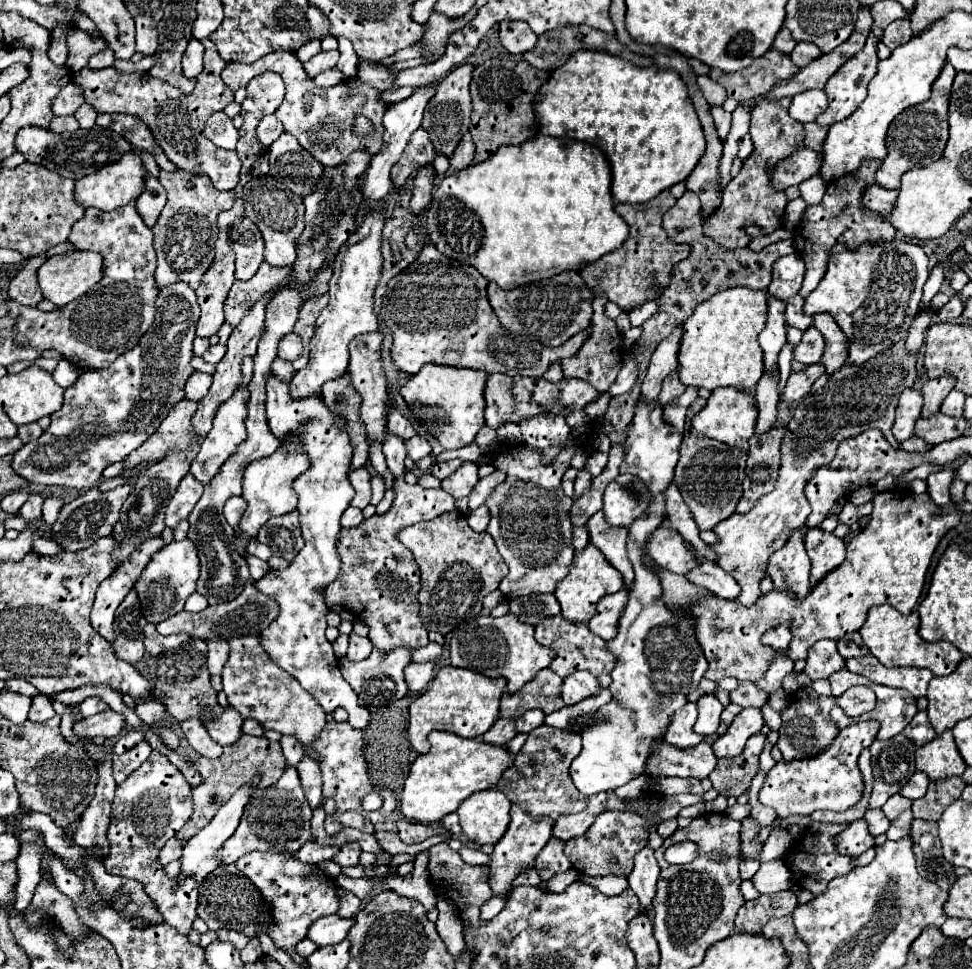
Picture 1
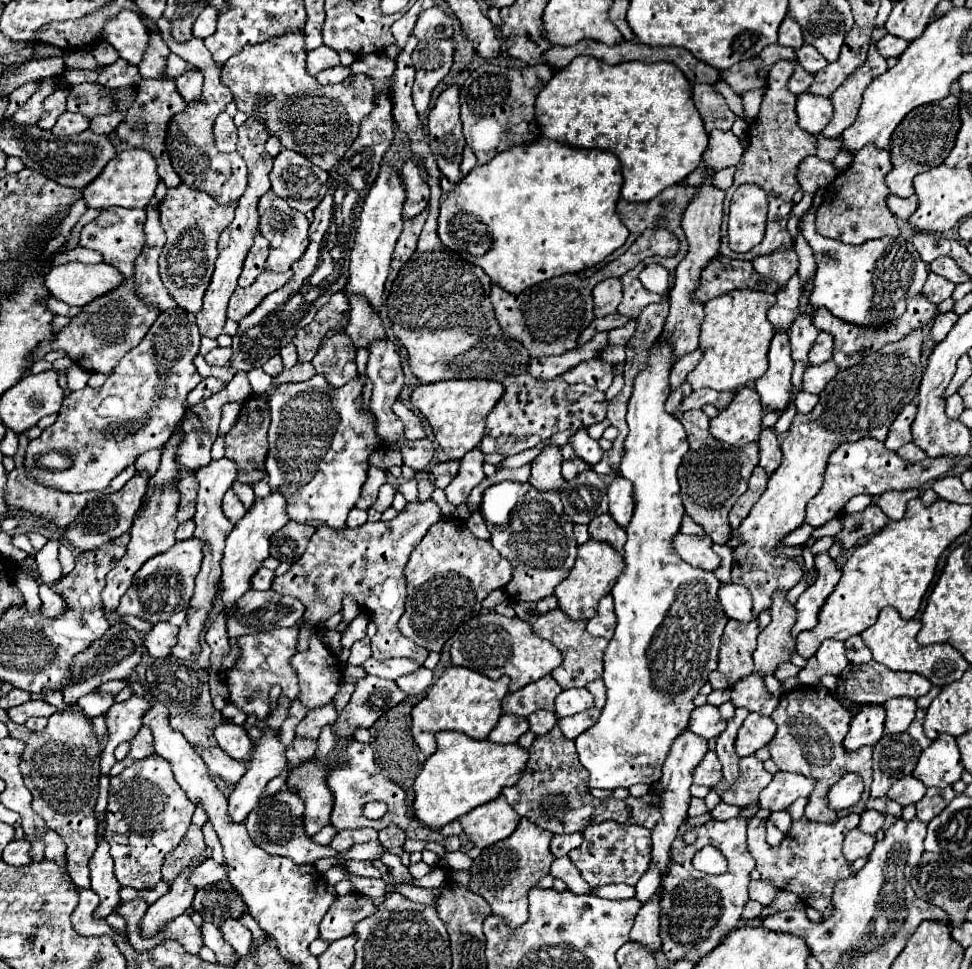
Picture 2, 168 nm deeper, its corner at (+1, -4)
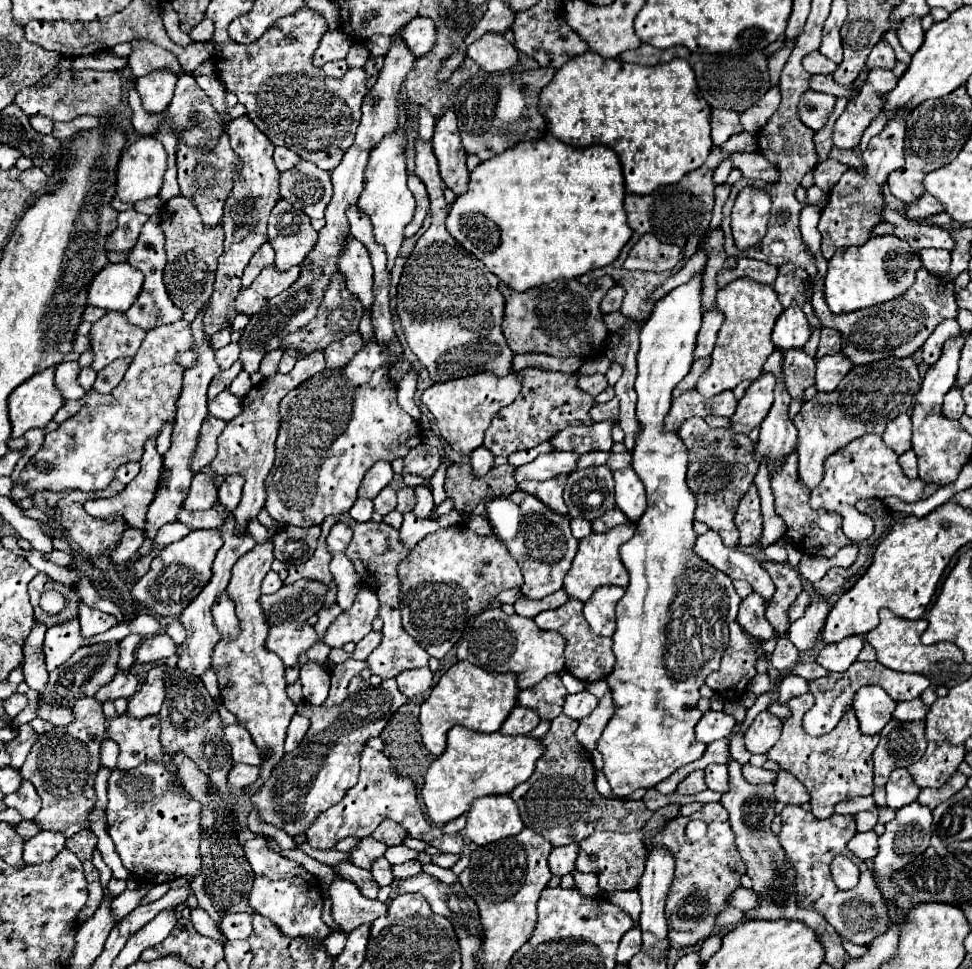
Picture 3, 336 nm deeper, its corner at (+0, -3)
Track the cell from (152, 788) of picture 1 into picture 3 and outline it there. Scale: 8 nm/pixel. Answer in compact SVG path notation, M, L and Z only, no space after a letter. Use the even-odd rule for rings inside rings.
M142 762L138 768L132 768L132 770L118 770L114 768L112 770L112 776L108 778L108 808L106 808L106 820L108 820L108 834L112 836L114 840L114 846L116 846L116 852L118 856L122 858L122 866L134 876L138 878L140 882L150 882L150 880L176 880L180 876L196 876L200 872L200 860L198 860L198 844L200 844L200 810L202 810L202 804L200 802L194 802L186 792L180 792L178 784L174 784L174 776L172 776L172 770L168 770L166 762Z

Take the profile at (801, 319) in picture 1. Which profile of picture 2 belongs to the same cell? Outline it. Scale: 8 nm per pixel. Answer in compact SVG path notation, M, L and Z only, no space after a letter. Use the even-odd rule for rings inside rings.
M799 315L799 319L795 319L793 327L789 329L789 341L791 341L791 357L793 357L793 361L799 361L805 367L809 367L809 351L811 351L811 347L815 343L817 333L819 331L811 323L811 317Z

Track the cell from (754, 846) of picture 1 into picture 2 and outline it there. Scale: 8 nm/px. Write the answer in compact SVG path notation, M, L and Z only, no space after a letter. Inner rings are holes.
M851 813L833 823L815 823L809 819L797 819L791 823L791 829L785 833L783 841L777 847L766 843L766 822L753 817L747 825L747 845L757 861L757 871L761 873L763 883L773 883L777 889L795 893L805 905L817 909L821 915L831 915L833 911L833 885L837 879L851 877L851 863L843 857L841 845L845 835L859 825L859 815ZM801 839L807 839L801 843Z

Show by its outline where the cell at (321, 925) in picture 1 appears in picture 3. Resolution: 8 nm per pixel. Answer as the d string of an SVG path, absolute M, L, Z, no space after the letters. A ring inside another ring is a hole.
M336 878L330 884L330 900L332 900L332 920L338 928L348 934L362 924L374 922L386 914L388 906L380 900L368 900L360 894L360 890L344 878Z

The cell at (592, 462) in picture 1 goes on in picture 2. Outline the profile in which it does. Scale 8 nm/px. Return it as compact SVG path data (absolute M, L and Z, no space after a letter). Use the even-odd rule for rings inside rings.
M581 429L581 431L575 431L569 439L569 443L573 445L575 449L575 455L581 457L583 461L589 461L589 465L593 467L595 463L601 461L601 455L603 455L603 449L599 447L599 443L595 439L589 437L587 429Z

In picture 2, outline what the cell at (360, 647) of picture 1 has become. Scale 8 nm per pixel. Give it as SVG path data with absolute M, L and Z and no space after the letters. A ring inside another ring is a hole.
M363 637L361 641L355 641L353 647L351 647L351 655L347 659L347 663L351 665L361 665L365 659L371 657L371 643L369 643L369 637Z

